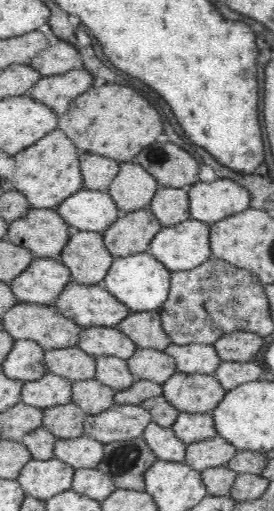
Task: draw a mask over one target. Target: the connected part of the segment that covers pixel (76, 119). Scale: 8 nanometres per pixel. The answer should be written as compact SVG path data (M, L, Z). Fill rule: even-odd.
M102 85L102 87L84 91L73 98L68 111L57 118L57 127L60 128L69 141L80 151L98 156L108 157L120 163L132 162L146 146L153 145L158 135L164 133L164 123L156 107L148 103L144 97L140 97L134 89L122 87L122 85Z

